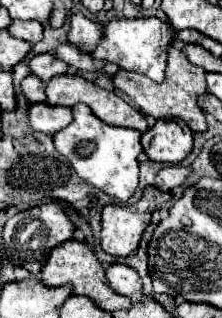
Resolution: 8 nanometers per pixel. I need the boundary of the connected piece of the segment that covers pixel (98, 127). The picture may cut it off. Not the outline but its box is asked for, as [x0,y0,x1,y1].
[53,103,143,201]

